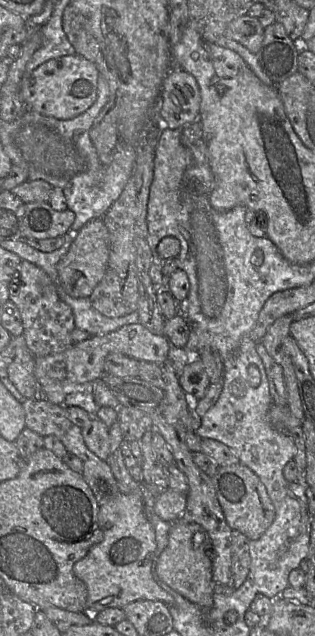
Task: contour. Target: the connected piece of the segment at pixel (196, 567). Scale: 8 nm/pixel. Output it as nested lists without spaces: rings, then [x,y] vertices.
[[[177,521],[168,534],[168,544],[154,565],[156,577],[190,602],[204,609],[213,606],[213,547],[205,529],[196,523]]]

